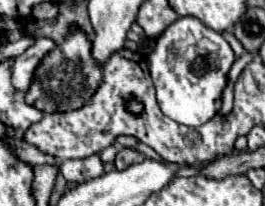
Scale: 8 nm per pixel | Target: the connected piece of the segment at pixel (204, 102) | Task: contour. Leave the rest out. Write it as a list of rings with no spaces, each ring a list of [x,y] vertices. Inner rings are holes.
[[[192,16],[178,18],[164,30],[164,34],[160,34],[152,54],[148,56],[150,76],[156,86],[160,110],[168,118],[186,126],[200,126],[214,118],[220,112],[222,106],[220,94],[226,84],[226,72],[230,70],[234,60],[236,56],[220,32],[204,26],[198,18]],[[204,54],[212,58],[212,70],[208,70],[208,74],[204,74],[206,72]]]

